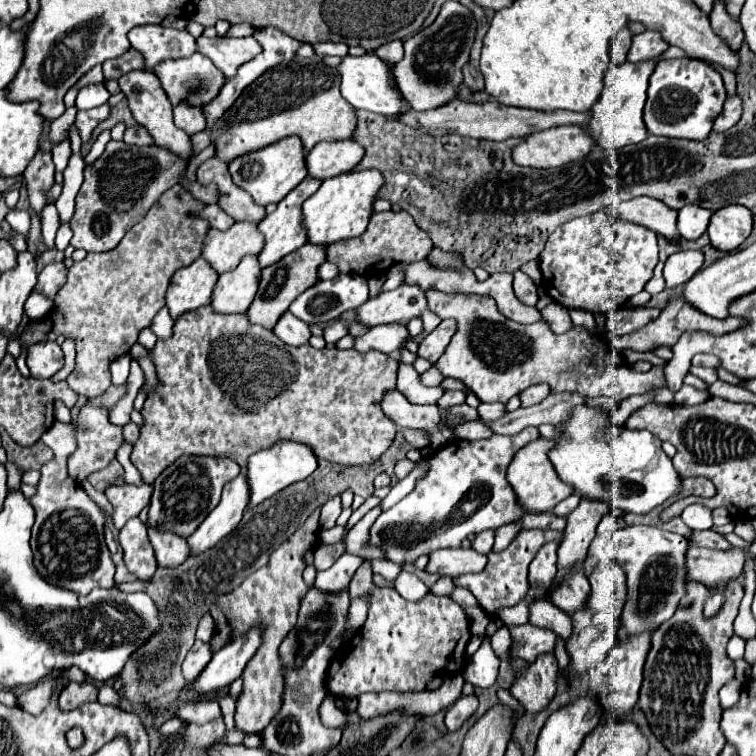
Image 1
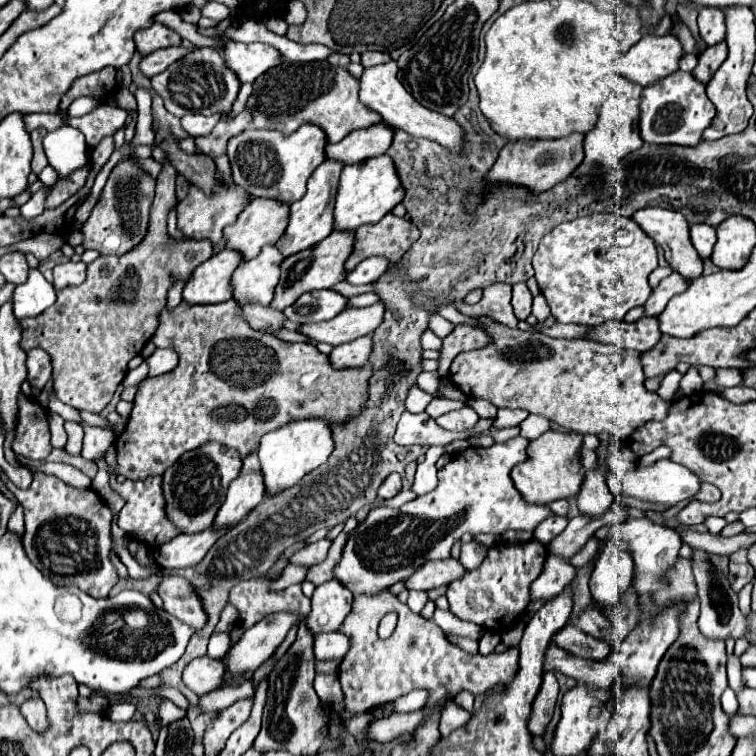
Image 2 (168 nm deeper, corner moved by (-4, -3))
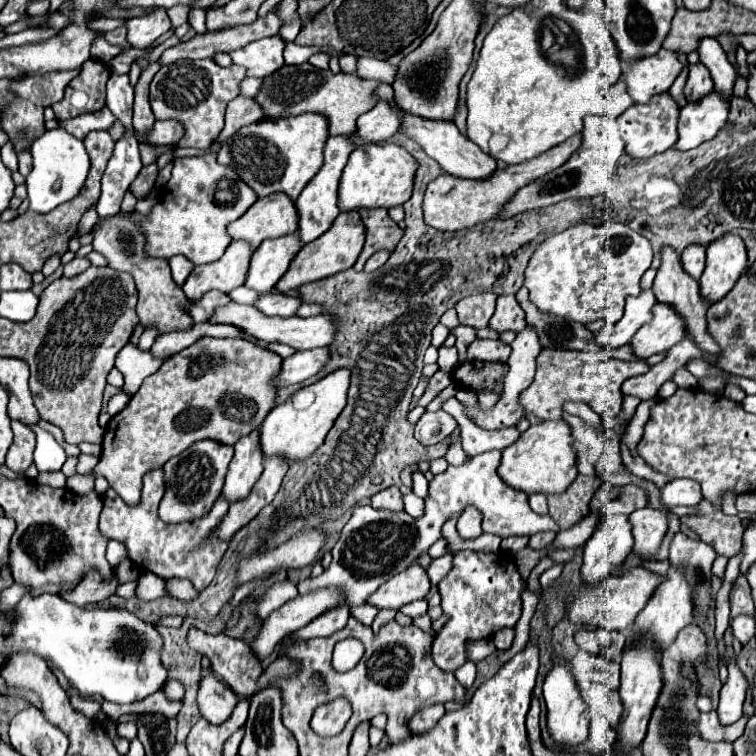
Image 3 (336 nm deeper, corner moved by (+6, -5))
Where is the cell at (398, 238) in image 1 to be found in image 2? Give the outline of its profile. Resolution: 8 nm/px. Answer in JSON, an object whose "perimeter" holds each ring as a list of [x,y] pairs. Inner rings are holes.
{"perimeter":[[[389,212],[377,224],[367,224],[355,230],[355,246],[345,262],[345,270],[353,270],[359,262],[371,256],[399,262],[401,256],[405,256],[417,240],[419,228],[411,220],[397,218]]]}

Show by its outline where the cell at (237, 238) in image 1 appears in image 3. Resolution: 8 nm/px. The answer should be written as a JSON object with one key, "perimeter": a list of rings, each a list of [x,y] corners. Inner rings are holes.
{"perimeter":[[[287,194],[259,198],[241,218],[229,224],[233,240],[245,240],[257,248],[265,238],[279,238],[297,230],[297,208]]]}

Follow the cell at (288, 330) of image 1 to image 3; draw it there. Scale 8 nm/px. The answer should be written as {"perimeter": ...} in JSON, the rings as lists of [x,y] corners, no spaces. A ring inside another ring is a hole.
{"perimeter":[[[209,290],[205,296],[201,296],[201,300],[191,300],[189,306],[185,308],[189,312],[189,316],[193,318],[193,322],[201,324],[201,322],[209,322],[209,316],[213,314],[213,310],[217,306],[229,304],[229,296],[219,292],[219,290]]]}

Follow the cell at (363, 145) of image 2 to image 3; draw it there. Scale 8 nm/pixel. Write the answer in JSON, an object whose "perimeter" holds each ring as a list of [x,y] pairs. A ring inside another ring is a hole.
{"perimeter":[[[377,102],[373,110],[365,112],[357,122],[355,142],[357,146],[369,142],[385,142],[389,136],[401,130],[401,106],[393,102],[393,106],[385,106],[385,102]]]}

